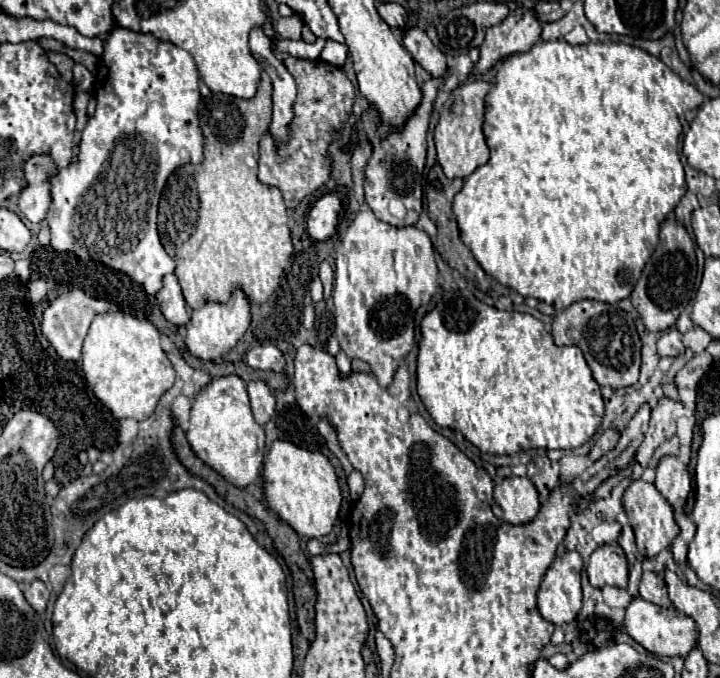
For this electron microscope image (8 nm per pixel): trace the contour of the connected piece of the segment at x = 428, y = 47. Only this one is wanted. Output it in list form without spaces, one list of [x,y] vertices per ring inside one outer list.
[[[418,26],[402,32],[402,44],[412,54],[412,58],[424,70],[428,70],[434,78],[444,76],[448,72],[446,56],[432,44],[432,40],[426,36],[426,32],[420,30]]]

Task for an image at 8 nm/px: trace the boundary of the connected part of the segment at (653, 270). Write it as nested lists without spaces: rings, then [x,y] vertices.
[[[674,214],[666,216],[660,224],[660,244],[656,246],[654,254],[650,256],[630,300],[642,322],[648,330],[668,330],[676,324],[680,312],[688,306],[688,302],[696,294],[696,254],[694,254],[694,240],[686,232],[686,228],[674,218]]]

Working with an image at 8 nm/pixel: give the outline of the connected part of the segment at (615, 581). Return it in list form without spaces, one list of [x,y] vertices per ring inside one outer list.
[[[614,544],[598,546],[590,556],[590,584],[596,588],[616,586],[626,588],[628,584],[628,562],[624,550]]]

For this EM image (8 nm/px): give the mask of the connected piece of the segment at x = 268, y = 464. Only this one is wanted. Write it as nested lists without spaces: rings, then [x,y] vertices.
[[[274,440],[262,466],[262,490],[270,510],[302,538],[322,538],[338,520],[342,494],[336,472],[322,452],[298,448],[288,440]]]

